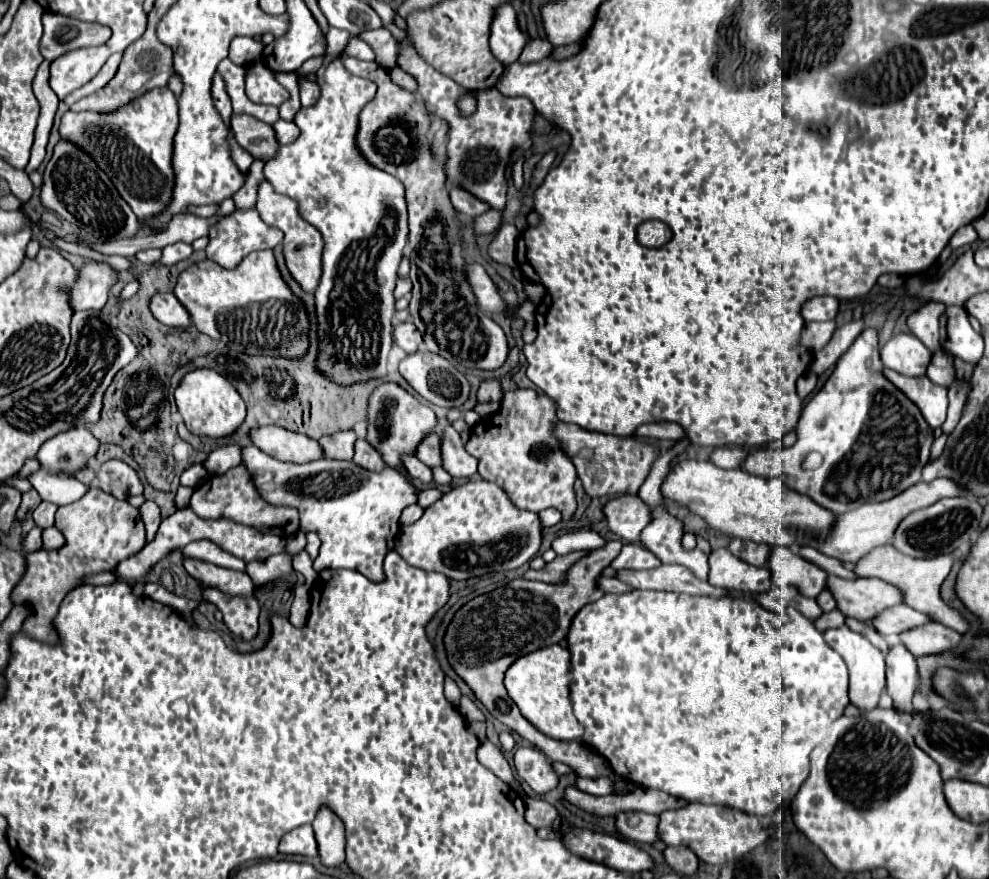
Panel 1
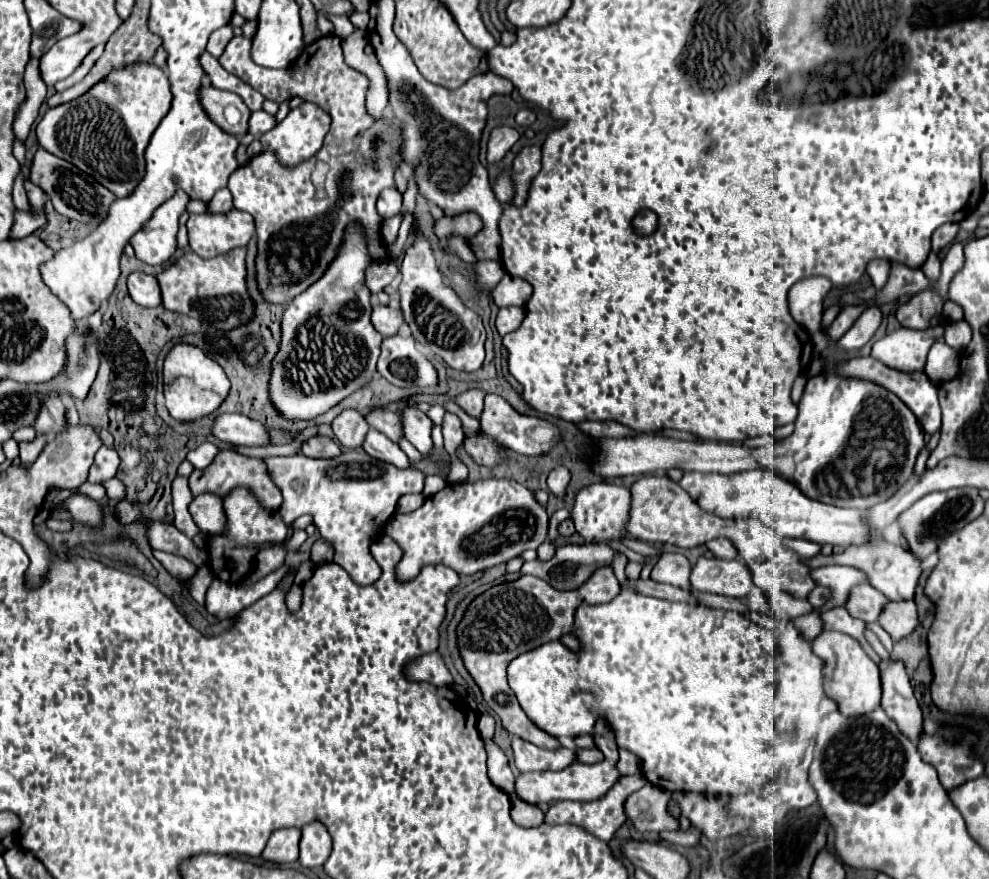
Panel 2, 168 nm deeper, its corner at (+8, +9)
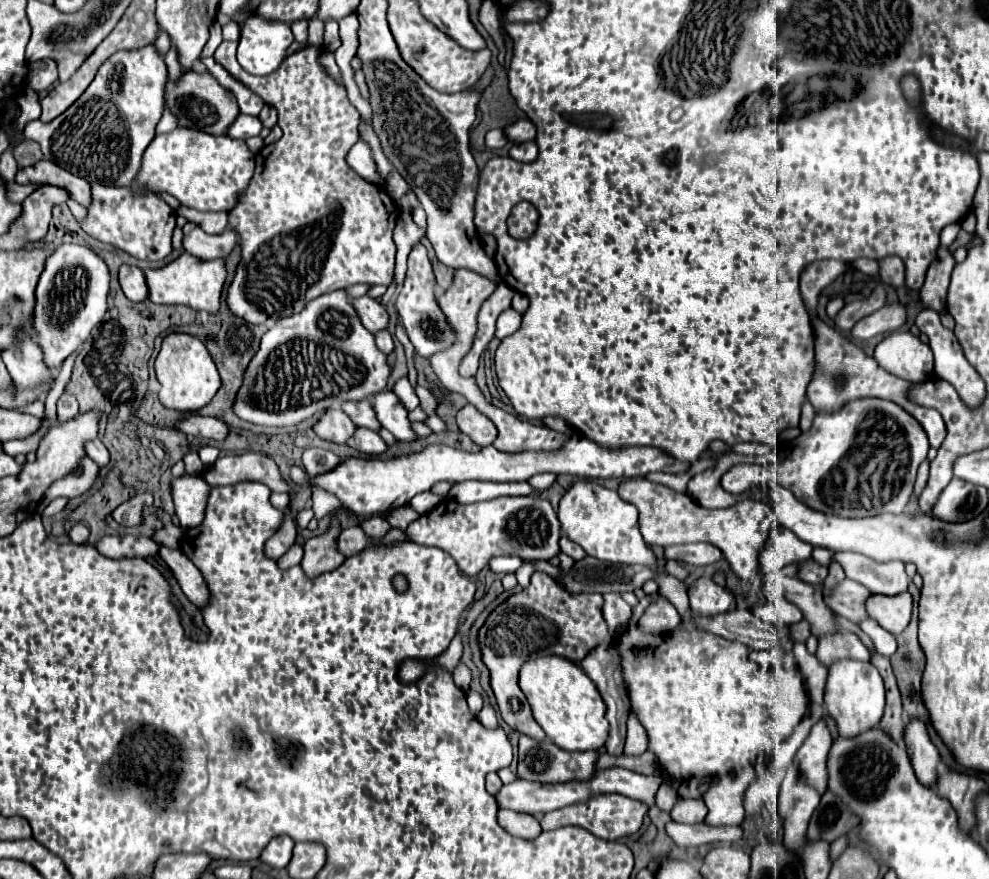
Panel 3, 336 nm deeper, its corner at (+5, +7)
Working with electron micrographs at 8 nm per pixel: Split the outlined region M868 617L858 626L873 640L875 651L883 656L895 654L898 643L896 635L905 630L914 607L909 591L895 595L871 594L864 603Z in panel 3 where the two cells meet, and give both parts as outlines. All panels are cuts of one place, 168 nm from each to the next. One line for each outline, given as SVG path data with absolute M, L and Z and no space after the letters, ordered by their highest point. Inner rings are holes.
M909 591L895 595L871 594L864 603L868 617L876 620L885 630L892 635L898 635L911 619L911 611L914 607Z
M871 617L863 619L858 626L871 640L873 640L872 642L875 645L874 650L877 651L878 654L887 657L895 654L898 648L896 635L892 635L891 632L885 630L885 628L879 625L878 622Z

